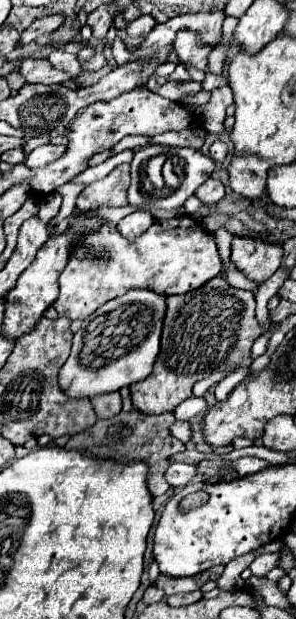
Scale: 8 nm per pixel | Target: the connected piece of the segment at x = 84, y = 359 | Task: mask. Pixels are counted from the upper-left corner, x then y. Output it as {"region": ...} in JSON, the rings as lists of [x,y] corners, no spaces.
{"region":[[[131,289],[123,297],[101,305],[83,321],[83,327],[73,337],[71,355],[59,371],[61,391],[73,399],[91,399],[143,381],[159,353],[163,317],[165,299],[147,289]]]}

